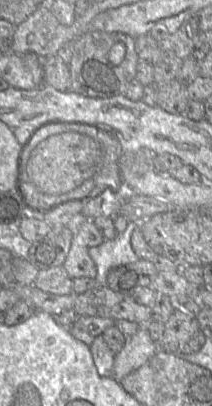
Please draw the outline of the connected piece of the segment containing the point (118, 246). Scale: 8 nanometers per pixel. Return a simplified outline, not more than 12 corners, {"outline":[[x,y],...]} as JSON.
{"outline":[[141,222],[89,248],[95,280],[106,285],[112,268],[139,260],[131,245]]}

